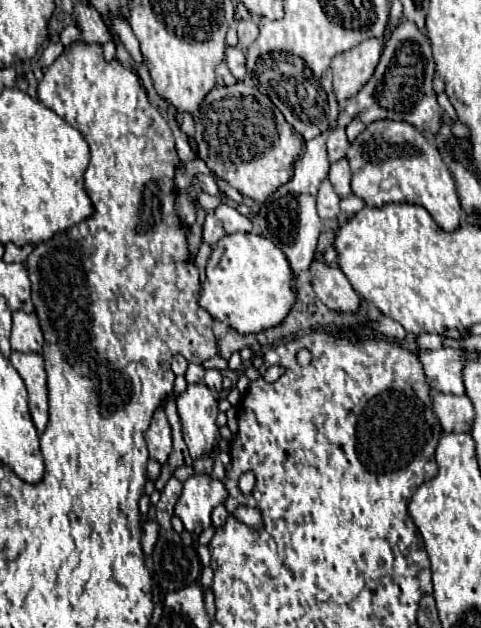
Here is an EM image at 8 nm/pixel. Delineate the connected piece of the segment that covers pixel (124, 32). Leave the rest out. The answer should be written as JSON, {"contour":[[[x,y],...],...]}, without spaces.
{"contour":[[[115,17],[111,19],[111,29],[115,31],[115,35],[121,39],[121,43],[125,45],[125,49],[131,53],[131,57],[135,59],[135,63],[141,63],[141,51],[139,51],[139,41],[131,31],[131,25],[125,21],[125,17]]]}

